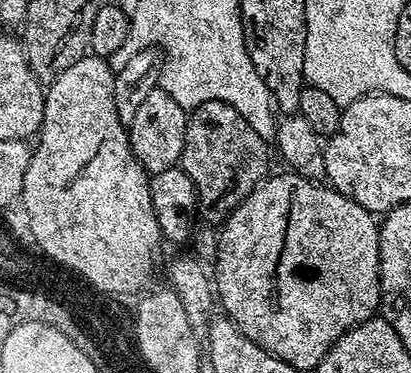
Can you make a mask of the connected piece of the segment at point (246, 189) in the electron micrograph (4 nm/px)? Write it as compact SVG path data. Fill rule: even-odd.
M225 101L202 103L189 112L179 168L190 175L194 183L198 213L205 222L227 221L228 216L269 176L268 149L259 131L244 115Z

